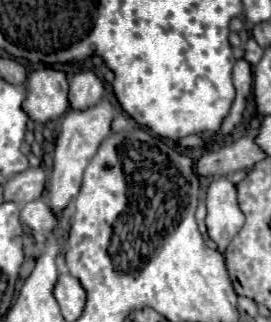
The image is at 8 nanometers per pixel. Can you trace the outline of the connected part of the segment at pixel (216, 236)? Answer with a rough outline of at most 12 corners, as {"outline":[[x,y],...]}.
{"outline":[[217,176],[207,190],[207,234],[225,250],[243,228],[237,186]]}

